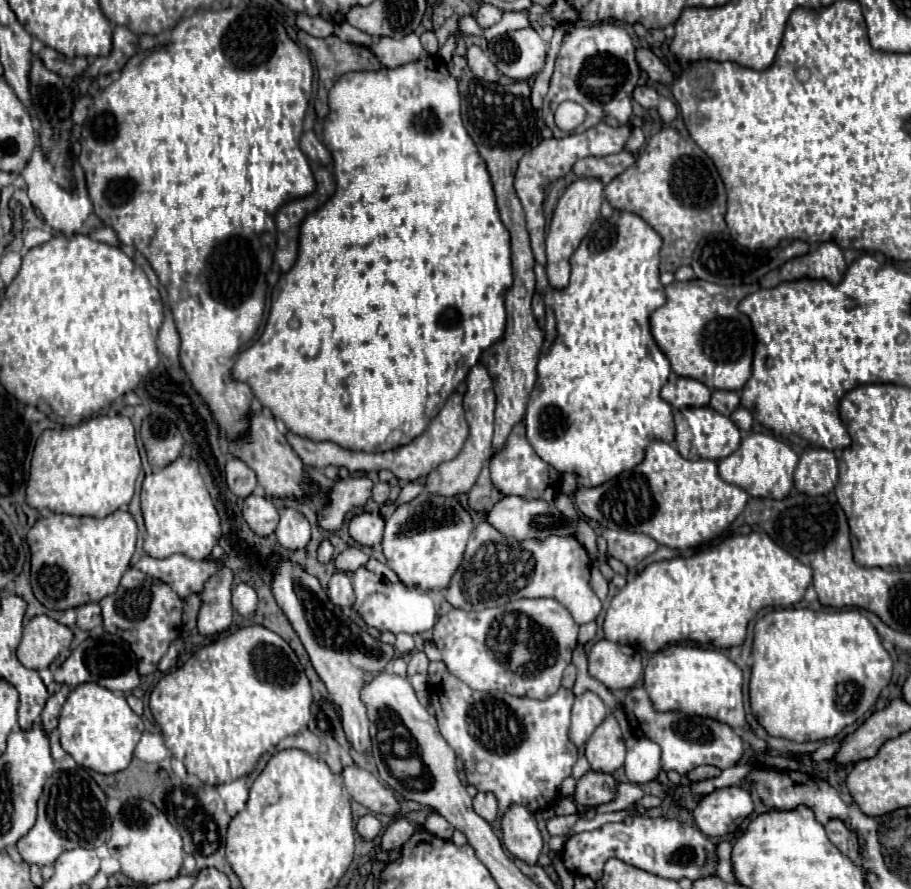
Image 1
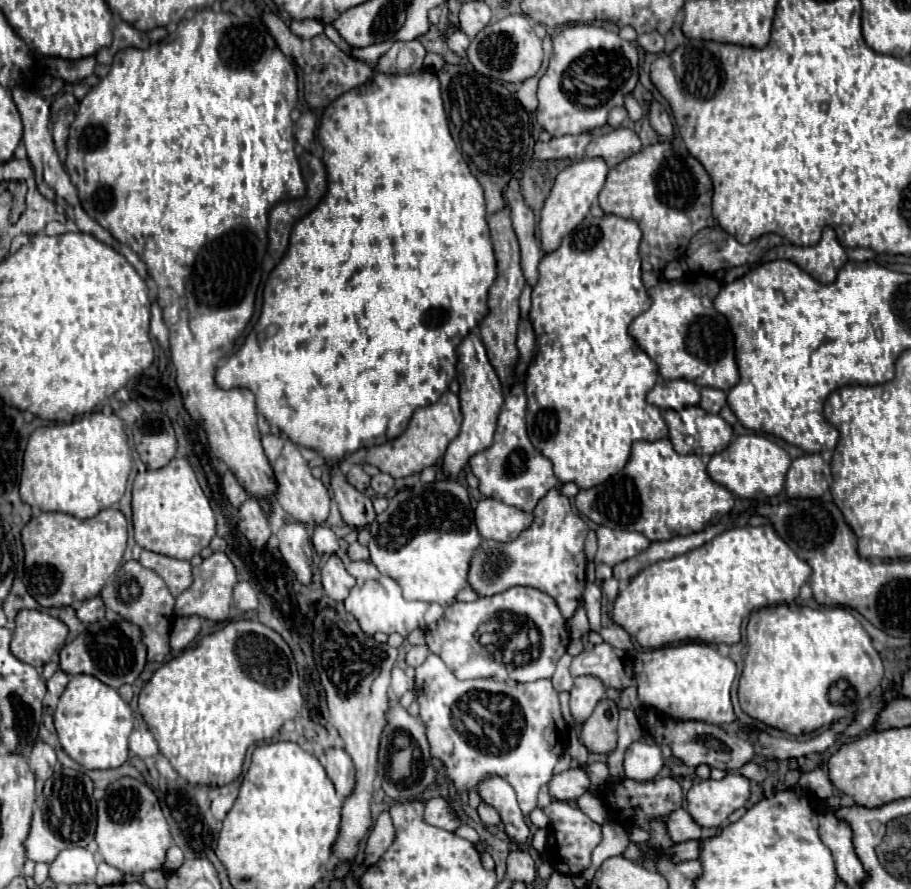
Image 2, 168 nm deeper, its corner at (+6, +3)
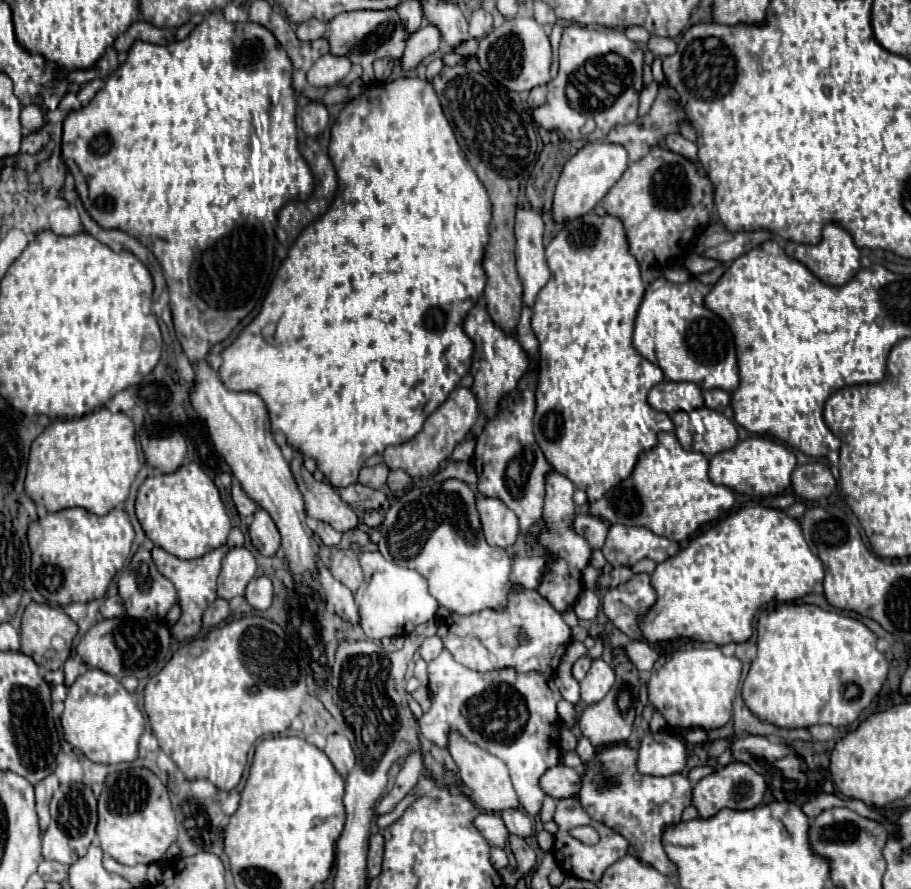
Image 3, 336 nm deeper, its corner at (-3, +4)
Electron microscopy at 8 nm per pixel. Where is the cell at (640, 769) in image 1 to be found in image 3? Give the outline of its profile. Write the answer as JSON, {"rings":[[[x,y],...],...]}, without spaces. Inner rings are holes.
{"rings":[[[671,732],[647,734],[637,750],[637,770],[647,776],[669,776],[685,768],[685,744]]]}

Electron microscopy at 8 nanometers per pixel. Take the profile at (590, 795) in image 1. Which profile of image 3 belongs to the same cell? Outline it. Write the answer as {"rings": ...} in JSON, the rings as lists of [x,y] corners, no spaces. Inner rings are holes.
{"rings":[[[555,766],[543,774],[543,780],[539,784],[543,792],[553,798],[571,798],[581,788],[581,776],[573,768]]]}

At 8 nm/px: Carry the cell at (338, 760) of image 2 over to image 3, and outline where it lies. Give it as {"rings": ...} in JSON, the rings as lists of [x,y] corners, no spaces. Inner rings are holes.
{"rings":[[[331,734],[327,738],[325,754],[343,778],[347,778],[351,774],[351,770],[355,766],[355,754],[353,754],[353,748],[351,748],[349,740],[343,734]]]}

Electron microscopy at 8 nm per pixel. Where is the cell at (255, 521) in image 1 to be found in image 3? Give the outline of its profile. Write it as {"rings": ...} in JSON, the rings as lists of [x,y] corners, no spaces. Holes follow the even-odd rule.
{"rings":[[[257,508],[253,514],[253,522],[249,526],[249,536],[253,546],[263,554],[263,556],[273,556],[281,544],[281,536],[279,530],[275,526],[275,522],[271,520],[271,516],[263,510]]]}

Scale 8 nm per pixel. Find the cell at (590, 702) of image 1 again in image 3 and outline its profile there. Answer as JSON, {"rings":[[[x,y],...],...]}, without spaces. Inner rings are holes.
{"rings":[[[601,658],[593,660],[591,670],[581,680],[581,700],[591,706],[603,700],[605,694],[613,688],[613,684],[615,684],[615,672],[611,670],[611,666]]]}

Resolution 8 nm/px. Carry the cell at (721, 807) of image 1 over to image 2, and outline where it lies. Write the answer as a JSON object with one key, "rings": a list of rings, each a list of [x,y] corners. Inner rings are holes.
{"rings":[[[728,773],[720,781],[706,779],[692,785],[686,795],[686,809],[700,827],[720,827],[730,813],[746,805],[748,797],[750,781],[740,773]]]}

